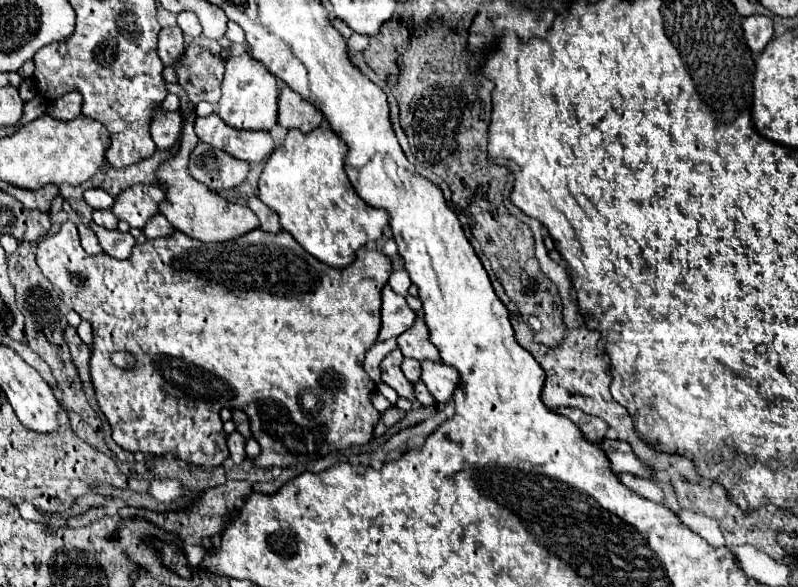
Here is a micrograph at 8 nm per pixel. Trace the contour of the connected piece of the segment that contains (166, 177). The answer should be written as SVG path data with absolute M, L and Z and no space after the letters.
M195 108L189 112L187 122L185 122L185 132L181 138L181 146L177 150L177 154L163 162L163 166L159 168L159 178L161 178L161 186L165 188L167 200L161 204L161 212L163 216L183 234L201 240L201 242L227 242L231 238L239 238L251 230L255 230L259 226L259 220L255 218L255 214L251 214L251 210L247 210L247 206L241 204L231 204L227 200L223 200L219 194L215 194L213 190L209 190L207 186L195 182L191 178L191 174L187 172L187 162L189 162L189 152L197 146L199 138L193 130L195 126Z

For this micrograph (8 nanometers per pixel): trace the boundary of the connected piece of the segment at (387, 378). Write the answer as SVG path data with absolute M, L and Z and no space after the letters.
M393 350L389 352L383 362L381 362L381 378L387 386L391 386L401 398L407 398L409 402L415 402L415 392L413 392L413 384L403 376L401 372L401 352Z

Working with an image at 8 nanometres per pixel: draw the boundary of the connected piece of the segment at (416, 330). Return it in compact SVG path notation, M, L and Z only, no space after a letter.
M421 316L411 326L411 330L407 330L405 334L401 334L397 338L397 344L399 344L399 348L403 350L403 354L407 358L415 358L415 360L437 360L437 362L441 362L439 350L435 350L435 346L431 344L429 334L427 334L427 326L425 326L425 322L423 322Z

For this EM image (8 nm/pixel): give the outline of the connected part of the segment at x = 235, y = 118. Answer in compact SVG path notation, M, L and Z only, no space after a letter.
M231 54L227 58L223 96L217 106L217 114L223 118L227 126L269 132L277 124L277 98L279 98L277 78L269 74L257 60L253 60L249 54Z

